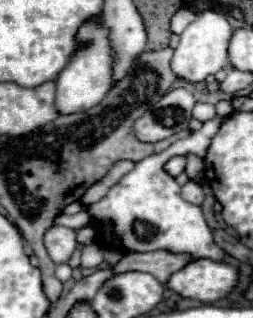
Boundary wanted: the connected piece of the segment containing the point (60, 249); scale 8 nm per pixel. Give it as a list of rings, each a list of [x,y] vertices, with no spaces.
[[[55,224],[53,230],[45,232],[45,248],[55,264],[63,264],[77,248],[77,232]]]

